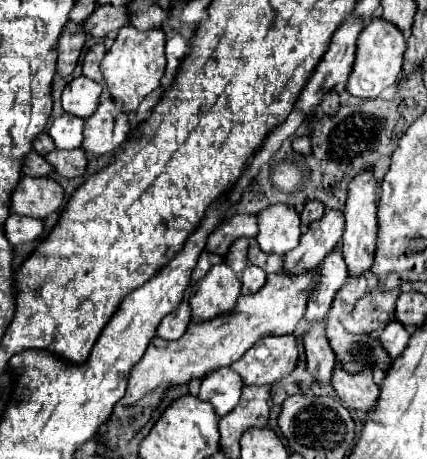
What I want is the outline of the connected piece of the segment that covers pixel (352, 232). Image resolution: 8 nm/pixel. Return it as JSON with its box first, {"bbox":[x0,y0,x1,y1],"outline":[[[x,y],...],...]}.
{"bbox":[341,170,379,276],"outline":[[[373,170],[359,172],[347,192],[347,204],[343,208],[345,212],[345,234],[341,238],[341,252],[345,256],[347,268],[351,276],[359,276],[367,272],[375,258],[375,238],[377,238],[377,186],[379,178],[373,174]]]}

